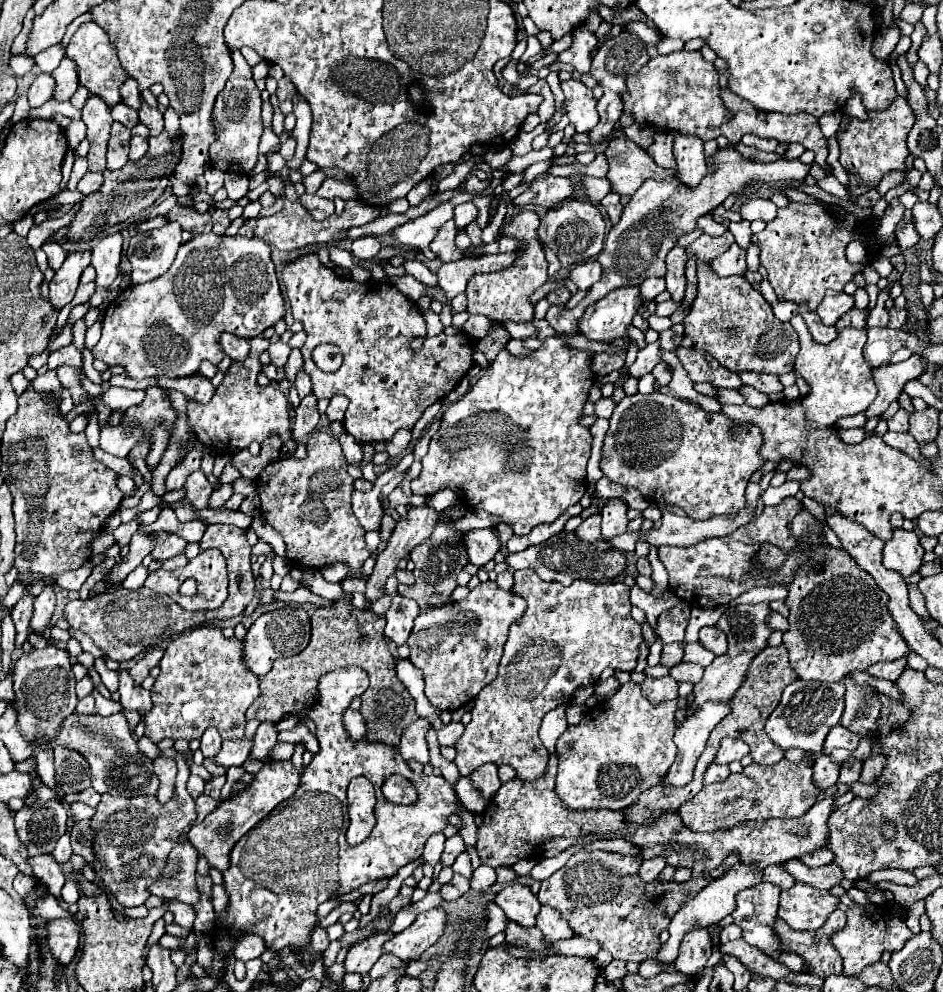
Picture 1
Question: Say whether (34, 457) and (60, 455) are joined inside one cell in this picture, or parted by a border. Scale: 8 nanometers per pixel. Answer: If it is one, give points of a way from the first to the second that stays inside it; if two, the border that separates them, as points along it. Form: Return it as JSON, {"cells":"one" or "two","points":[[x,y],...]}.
{"cells":"one","points":[[47,455]]}

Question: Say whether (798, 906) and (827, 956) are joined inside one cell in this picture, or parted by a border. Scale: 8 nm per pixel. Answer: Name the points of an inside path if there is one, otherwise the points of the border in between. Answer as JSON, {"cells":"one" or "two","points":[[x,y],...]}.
{"cells":"two","points":[[777,915],[781,916],[783,918],[783,921],[786,921],[794,930],[819,930],[823,926]]}

